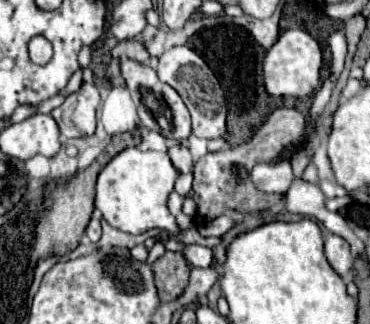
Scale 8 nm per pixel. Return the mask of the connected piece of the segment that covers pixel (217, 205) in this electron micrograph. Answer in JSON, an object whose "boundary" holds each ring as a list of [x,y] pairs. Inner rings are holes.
{"boundary":[[[278,108],[274,110],[268,120],[258,128],[254,138],[250,142],[244,142],[240,146],[222,150],[222,152],[212,152],[200,158],[194,164],[194,202],[198,206],[198,224],[202,222],[212,222],[220,214],[228,210],[240,210],[240,212],[260,212],[260,210],[270,210],[276,206],[282,196],[278,194],[266,194],[260,192],[252,180],[250,172],[256,164],[260,162],[272,162],[278,158],[278,154],[292,142],[296,142],[304,134],[306,118],[296,110],[296,108]]]}

